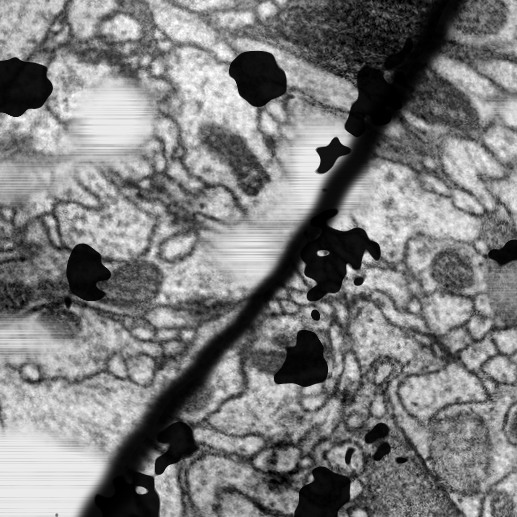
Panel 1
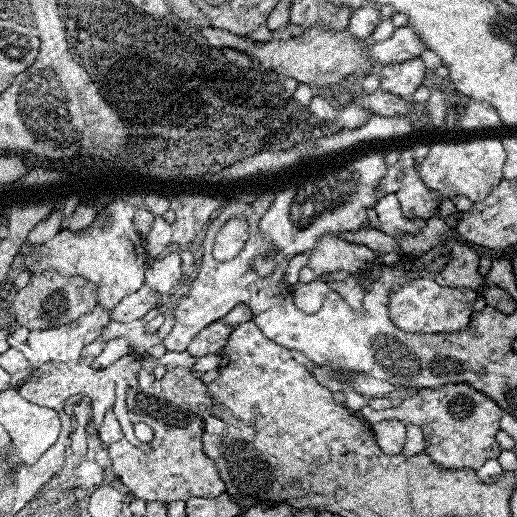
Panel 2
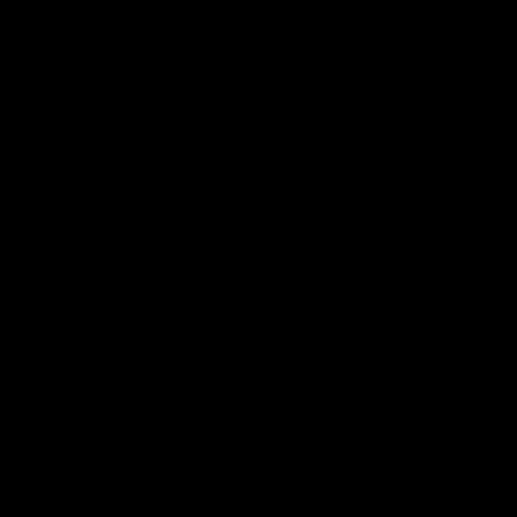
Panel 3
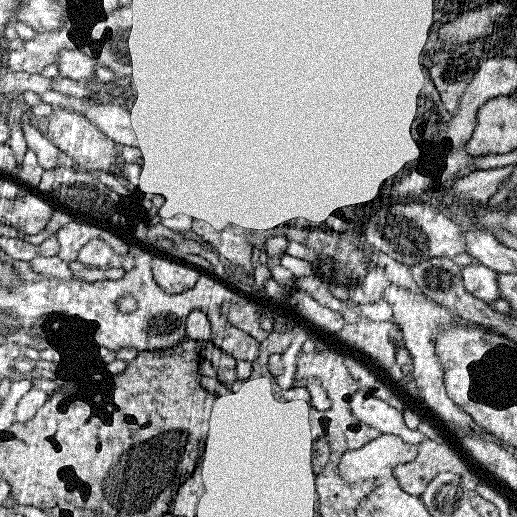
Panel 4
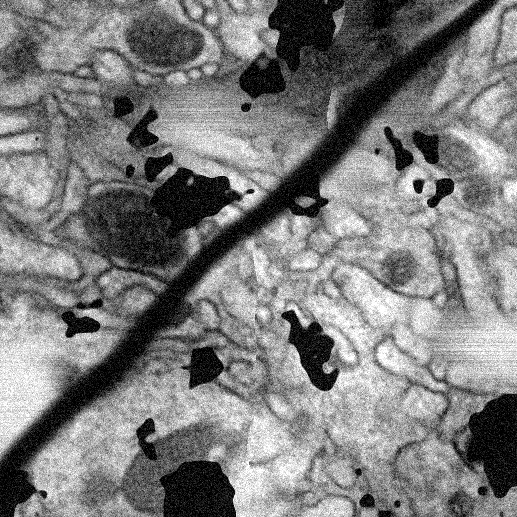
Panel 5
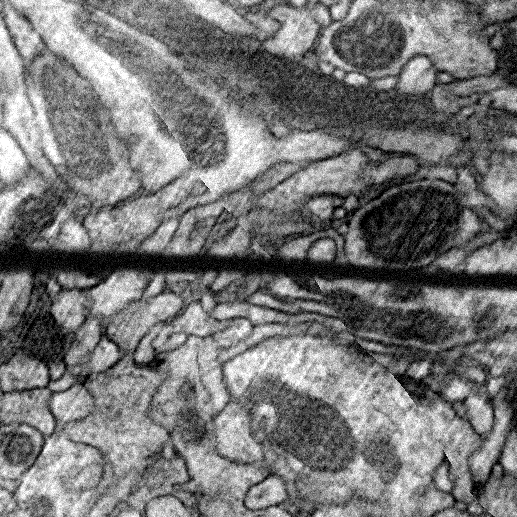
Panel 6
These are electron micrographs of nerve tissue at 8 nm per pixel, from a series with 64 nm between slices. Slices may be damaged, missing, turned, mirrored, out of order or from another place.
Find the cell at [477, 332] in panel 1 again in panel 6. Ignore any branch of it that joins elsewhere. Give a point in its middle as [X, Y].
[71, 309]

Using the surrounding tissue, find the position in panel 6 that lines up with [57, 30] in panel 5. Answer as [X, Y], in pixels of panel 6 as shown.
[473, 36]

